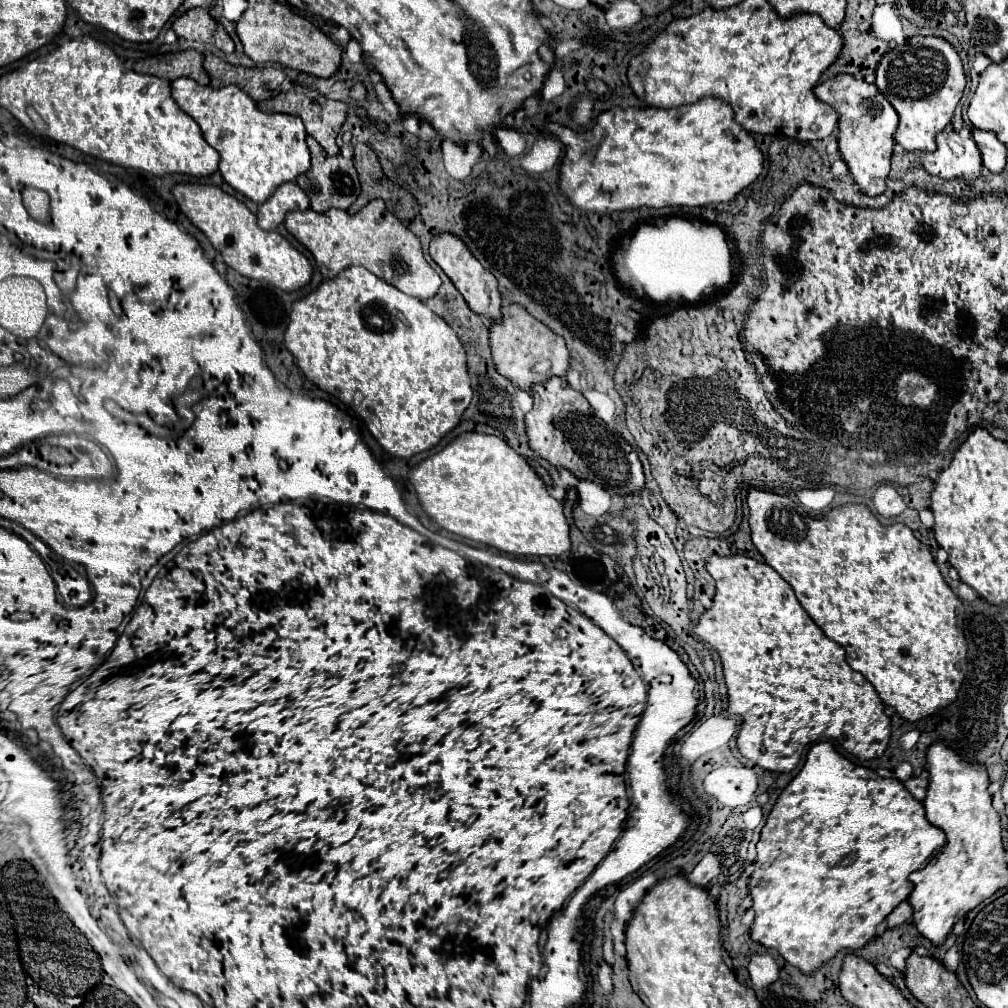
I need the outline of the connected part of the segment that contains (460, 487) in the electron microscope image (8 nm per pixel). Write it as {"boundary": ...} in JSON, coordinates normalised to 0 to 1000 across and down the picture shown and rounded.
{"boundary":[[[456,431],[437,448],[413,460],[407,466],[407,480],[411,482],[421,508],[448,530],[514,552],[556,552],[565,546],[565,524],[558,508],[558,498],[544,490],[540,478],[532,472],[522,454],[512,450],[498,435],[490,431]]]}

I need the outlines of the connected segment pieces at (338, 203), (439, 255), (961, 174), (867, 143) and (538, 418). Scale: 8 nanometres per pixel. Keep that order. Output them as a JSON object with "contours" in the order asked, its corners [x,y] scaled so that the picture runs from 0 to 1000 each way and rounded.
{"contours":[[[[310,135],[304,137],[304,143],[306,143],[308,153],[310,153],[310,165],[308,165],[306,171],[302,171],[302,173],[298,173],[298,175],[294,177],[294,183],[306,192],[306,196],[308,196],[308,206],[313,208],[313,210],[323,210],[325,206],[345,208],[345,204],[347,204],[347,202],[355,196],[355,192],[357,192],[357,179],[355,179],[351,161],[339,157],[337,153],[325,155],[325,153],[321,151],[321,147],[319,147]]],[[[433,232],[427,240],[427,254],[429,258],[440,268],[440,272],[450,280],[450,284],[456,288],[460,298],[464,300],[466,308],[472,312],[478,312],[486,317],[496,315],[496,292],[494,292],[494,280],[490,272],[486,272],[472,254],[464,248],[464,244],[452,234],[452,232]]],[[[933,131],[931,147],[915,155],[915,165],[921,173],[937,179],[966,181],[974,171],[974,153],[962,133]]],[[[831,73],[808,87],[810,97],[823,103],[831,111],[831,149],[841,163],[843,175],[861,194],[877,190],[879,175],[883,171],[883,155],[887,147],[887,131],[891,127],[891,111],[871,91],[867,83],[849,79],[843,73]]],[[[548,373],[544,379],[530,381],[526,389],[530,403],[522,411],[522,431],[526,444],[534,452],[542,454],[548,462],[560,462],[571,474],[593,478],[611,490],[627,490],[639,482],[633,450],[613,431],[599,425],[591,413],[585,413],[581,395],[573,387],[567,387],[560,375]]]]}

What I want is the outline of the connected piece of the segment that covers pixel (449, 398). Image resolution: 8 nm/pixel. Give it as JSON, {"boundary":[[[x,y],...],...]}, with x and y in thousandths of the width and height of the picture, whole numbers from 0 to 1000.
{"boundary":[[[359,264],[341,266],[331,278],[321,278],[312,290],[294,298],[290,302],[288,321],[282,331],[282,341],[292,351],[294,359],[296,359],[298,367],[304,371],[304,375],[310,377],[315,385],[319,385],[319,387],[327,389],[329,393],[333,393],[335,397],[339,397],[343,403],[347,403],[361,417],[363,425],[369,429],[369,433],[375,437],[375,440],[383,448],[387,448],[389,452],[395,452],[395,454],[407,454],[411,450],[417,450],[417,448],[433,442],[438,437],[438,433],[444,431],[456,419],[458,409],[464,405],[464,401],[468,397],[466,373],[464,373],[464,365],[462,365],[462,351],[460,351],[460,345],[458,345],[454,333],[450,331],[450,327],[437,313],[433,313],[419,298],[397,290],[395,286],[383,282],[379,276],[371,274],[367,268],[363,268]]]}

